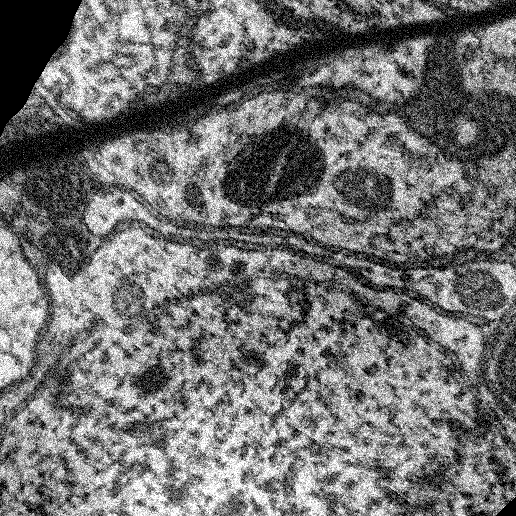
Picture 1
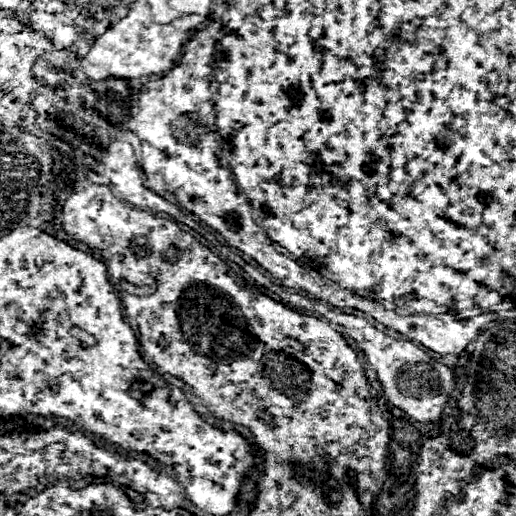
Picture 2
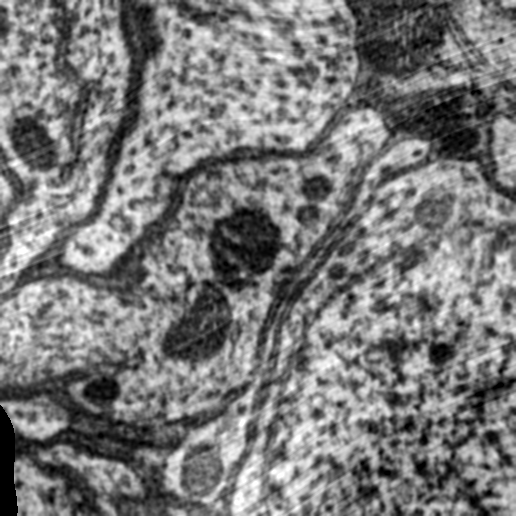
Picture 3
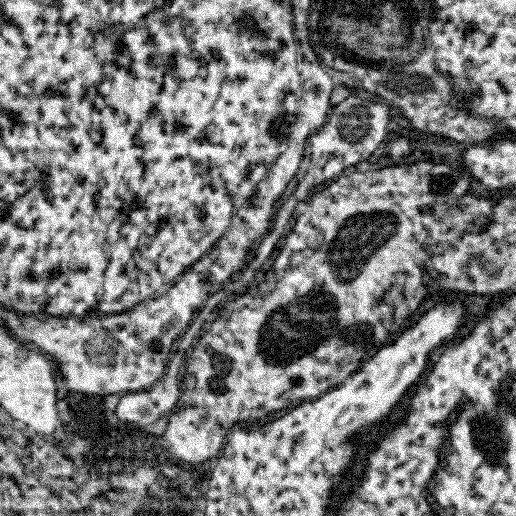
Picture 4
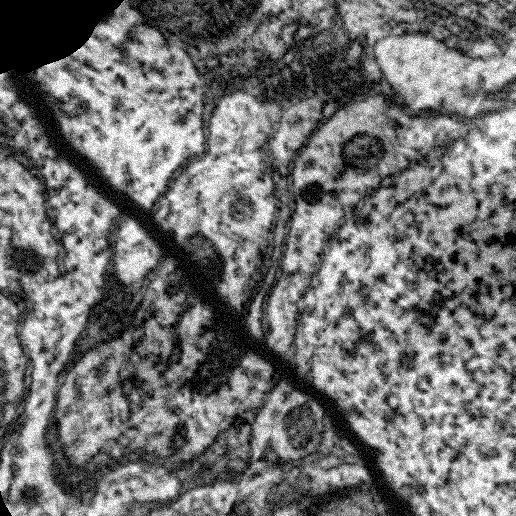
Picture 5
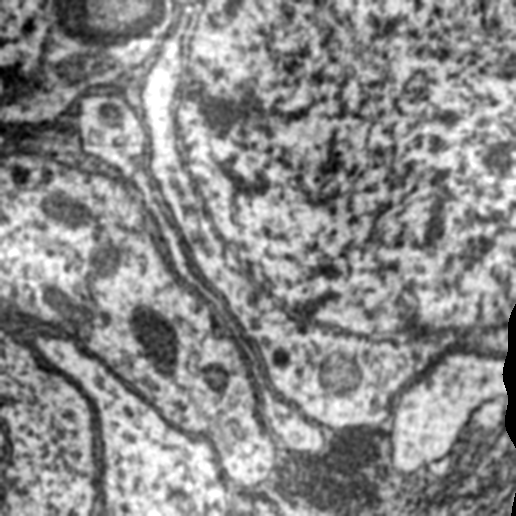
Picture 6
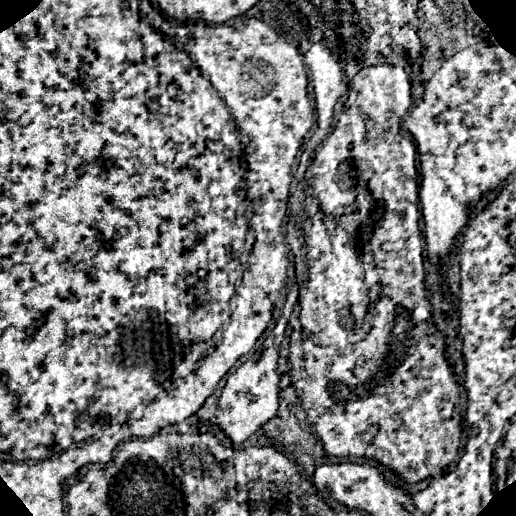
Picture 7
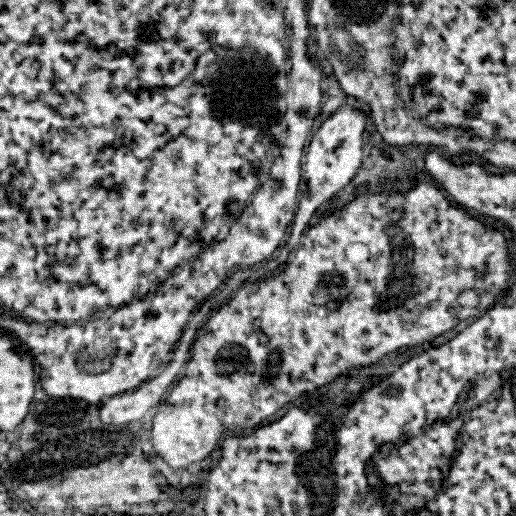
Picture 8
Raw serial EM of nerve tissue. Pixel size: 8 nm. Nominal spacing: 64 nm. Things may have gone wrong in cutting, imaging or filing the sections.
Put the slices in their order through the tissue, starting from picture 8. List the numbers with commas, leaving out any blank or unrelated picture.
8, 7, 6, 5, 4, 3, 2, 1

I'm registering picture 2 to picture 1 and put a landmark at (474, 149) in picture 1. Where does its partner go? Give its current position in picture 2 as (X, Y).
(329, 471)

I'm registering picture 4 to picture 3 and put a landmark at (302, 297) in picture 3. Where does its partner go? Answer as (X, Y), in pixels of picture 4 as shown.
(224, 269)

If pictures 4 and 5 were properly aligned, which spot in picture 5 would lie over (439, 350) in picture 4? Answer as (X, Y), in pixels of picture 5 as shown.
(102, 294)

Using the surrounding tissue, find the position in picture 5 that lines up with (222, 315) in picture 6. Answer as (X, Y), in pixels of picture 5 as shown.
(271, 260)

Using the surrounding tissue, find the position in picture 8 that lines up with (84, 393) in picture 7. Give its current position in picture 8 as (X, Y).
(241, 12)

